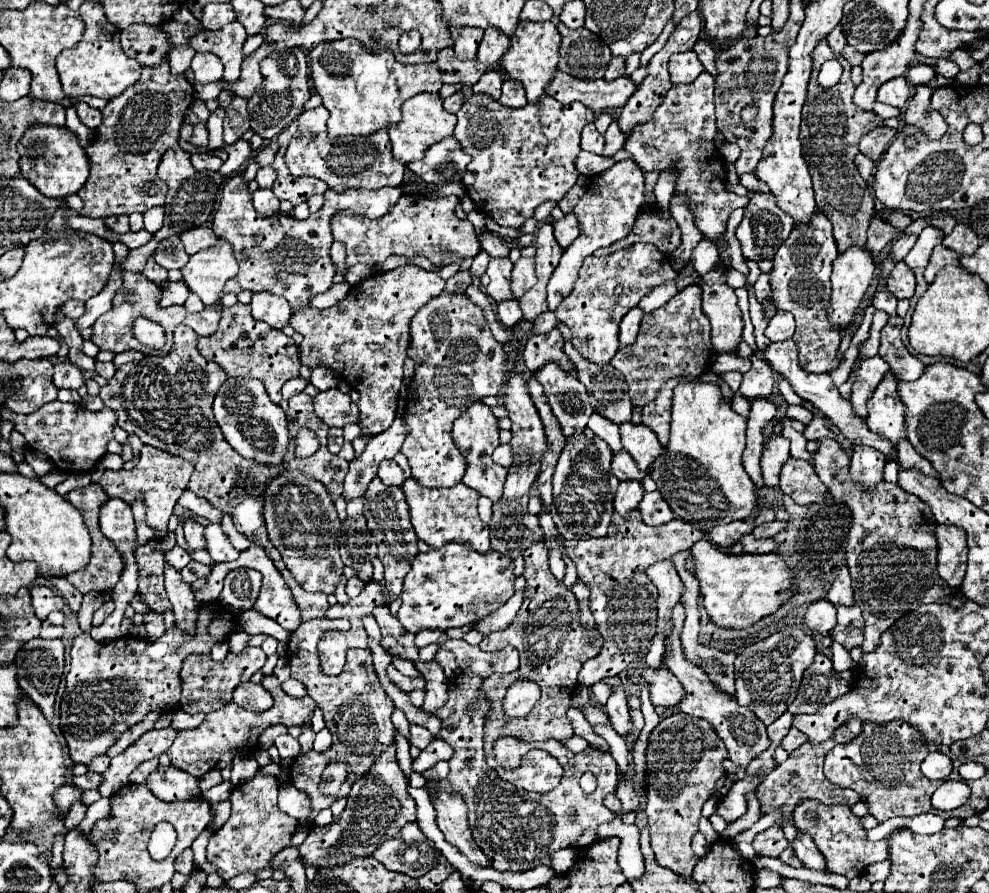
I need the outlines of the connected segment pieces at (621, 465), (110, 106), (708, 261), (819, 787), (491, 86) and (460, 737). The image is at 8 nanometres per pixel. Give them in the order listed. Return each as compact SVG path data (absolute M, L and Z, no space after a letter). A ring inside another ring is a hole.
M619 450L613 454L611 458L611 472L619 478L619 480L643 480L645 472L641 472L635 464L635 460L631 458L631 454L627 450Z
M165 58L161 66L143 66L141 78L129 90L107 102L97 138L87 146L91 174L79 190L79 198L83 200L81 216L105 218L119 214L129 216L133 212L143 214L153 206L165 204L167 186L157 180L157 164L165 150L179 142L179 128L193 100L191 82L187 82L185 76L173 76L169 60ZM147 182L157 184L159 192L155 196L141 190Z
M703 238L691 254L691 264L699 272L699 276L703 276L705 272L715 268L718 260L719 250L717 250L717 246L715 246L715 242L709 242L707 238Z
M849 718L849 722L845 722L845 726L839 726L833 732L833 738L821 742L821 744L813 744L813 742L805 742L803 746L799 746L795 752L789 754L789 758L779 764L773 772L769 772L765 776L765 780L757 786L757 798L761 802L761 812L767 814L775 808L783 810L783 814L791 814L793 808L797 806L797 802L809 798L815 798L823 804L845 804L845 806L853 806L855 802L859 802L859 794L853 790L843 790L839 786L833 786L833 782L829 782L823 774L823 760L827 756L827 752L837 746L839 742L849 742L853 740L857 734L861 734L861 720L859 718Z
M485 72L481 80L475 86L471 86L471 90L475 94L489 94L493 100L499 100L501 84L503 84L503 78L499 72Z
M459 674L457 678L449 680L449 698L445 702L443 708L439 708L437 712L433 712L437 718L441 718L441 732L439 738L449 742L449 746L453 746L453 758L449 758L449 766L451 772L445 780L441 780L441 790L451 788L453 792L461 794L463 800L469 806L469 826L473 830L473 838L475 842L481 846L481 850L485 852L485 856L489 858L491 866L495 870L511 870L511 872L521 872L521 870L529 870L541 864L551 864L549 856L561 848L571 846L583 830L597 830L599 824L613 820L617 814L613 814L611 810L607 810L603 806L603 798L607 794L615 794L617 788L617 764L613 760L611 754L605 754L601 750L595 748L587 748L581 754L571 754L569 750L565 750L559 742L549 740L543 744L537 744L537 748L543 748L545 752L549 752L553 758L557 758L563 764L563 778L559 782L559 786L551 792L545 792L541 796L515 796L513 798L513 786L505 780L499 778L497 772L493 772L487 762L485 762L485 752L483 752L483 728L485 728L485 714L489 714L489 702L485 702L485 698L481 698L479 688L481 688L483 678L477 674ZM591 772L597 776L597 790L593 794L587 794L581 790L579 786L579 778ZM513 804L519 806L519 814L513 814ZM571 812L577 812L577 820L571 820Z

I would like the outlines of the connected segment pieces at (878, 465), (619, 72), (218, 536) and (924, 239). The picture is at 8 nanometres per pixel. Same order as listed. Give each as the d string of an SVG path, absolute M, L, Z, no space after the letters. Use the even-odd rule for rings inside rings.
M855 446L851 456L851 478L863 488L875 488L883 482L885 456L879 450L867 446Z
M613 56L609 62L609 68L605 70L605 80L617 80L621 76L625 76L625 58Z
M209 524L205 528L205 540L207 540L207 552L215 562L231 562L239 556L239 552L231 546L229 538L223 534L219 524Z
M927 226L927 228L919 234L913 250L905 256L905 264L907 264L911 270L915 270L915 268L925 268L925 266L929 264L929 256L931 256L931 252L933 252L933 248L935 248L937 244L941 244L943 238L945 238L943 230L939 230L939 228L935 228L935 226Z

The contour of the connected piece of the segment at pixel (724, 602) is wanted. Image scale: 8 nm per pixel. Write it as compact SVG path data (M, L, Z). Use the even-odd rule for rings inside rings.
M699 540L691 546L693 560L687 568L697 574L701 582L703 606L709 618L719 628L749 628L765 616L771 616L779 606L783 606L793 594L793 574L779 554L741 554L731 556L721 552L715 544Z

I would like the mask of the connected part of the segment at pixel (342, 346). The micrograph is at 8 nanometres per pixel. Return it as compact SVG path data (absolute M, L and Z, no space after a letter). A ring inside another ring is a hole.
M407 264L399 266L389 272L377 272L369 276L367 280L355 284L345 300L335 304L333 308L327 310L317 310L307 306L307 310L297 310L291 314L289 324L293 326L295 332L303 334L301 342L301 362L305 366L317 366L325 364L331 370L335 370L347 384L359 394L357 406L361 410L359 426L361 426L361 436L375 436L391 422L395 420L395 410L397 410L397 398L399 398L399 388L403 380L403 360L407 358L407 348L409 348L409 324L411 318L417 314L421 306L425 306L431 298L439 296L445 288L445 280L439 276L435 270L423 270L419 266Z

